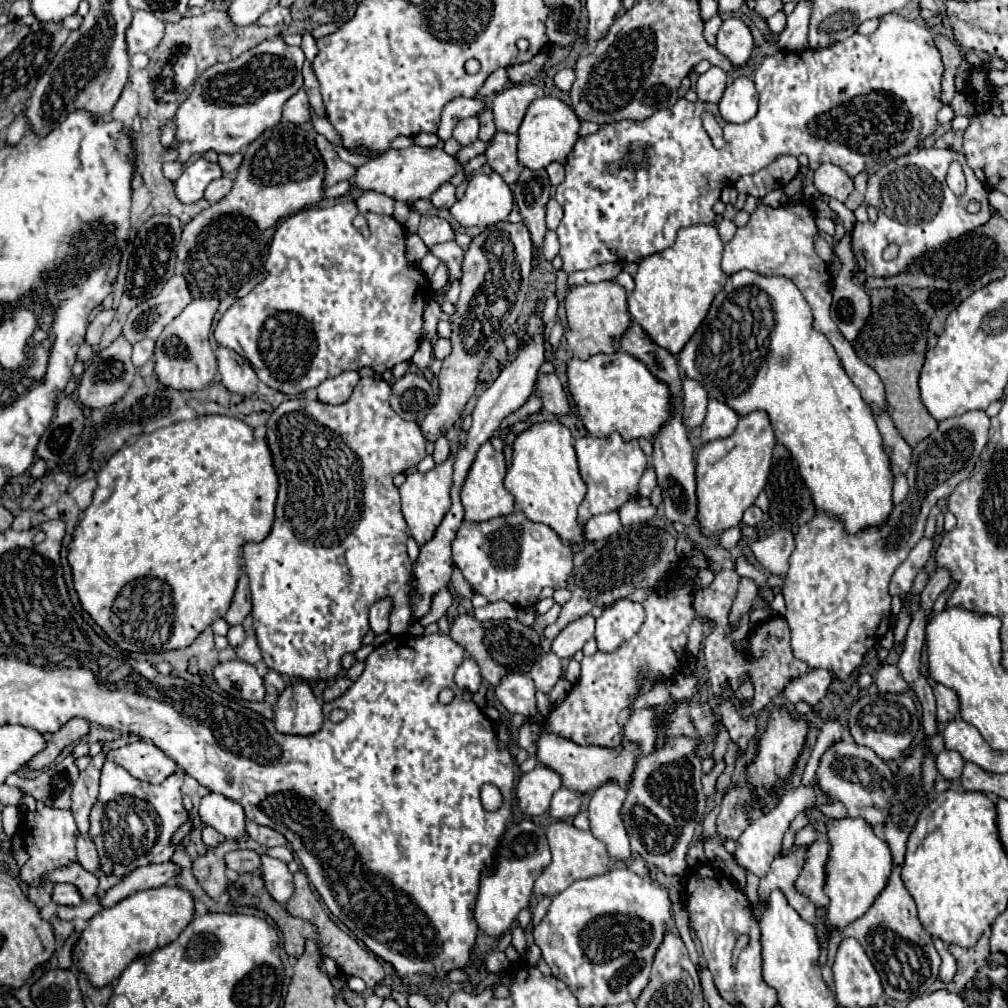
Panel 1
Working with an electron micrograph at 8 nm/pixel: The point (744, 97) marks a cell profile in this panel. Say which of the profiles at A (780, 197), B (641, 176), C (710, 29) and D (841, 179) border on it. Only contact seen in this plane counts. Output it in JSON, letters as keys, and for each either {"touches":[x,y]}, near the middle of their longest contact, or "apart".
{"A":"apart","B":{"touches":[748,119]},"C":"apart","D":"apart"}

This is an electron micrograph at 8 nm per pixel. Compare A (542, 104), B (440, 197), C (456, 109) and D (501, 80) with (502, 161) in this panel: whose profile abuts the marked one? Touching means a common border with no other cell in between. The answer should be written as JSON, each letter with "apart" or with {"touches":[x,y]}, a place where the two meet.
{"A":{"touches":[516,151]},"B":"apart","C":"apart","D":"apart"}

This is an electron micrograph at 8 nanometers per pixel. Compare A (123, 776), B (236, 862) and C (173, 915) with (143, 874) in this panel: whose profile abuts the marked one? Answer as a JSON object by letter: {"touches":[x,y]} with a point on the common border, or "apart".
{"A":{"touches":[145,865]},"B":"apart","C":{"touches":[135,893]}}

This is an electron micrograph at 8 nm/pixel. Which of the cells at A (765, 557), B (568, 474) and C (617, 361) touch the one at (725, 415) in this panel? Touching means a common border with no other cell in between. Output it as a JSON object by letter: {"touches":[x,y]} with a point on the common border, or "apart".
{"A":"apart","B":"apart","C":"apart"}

